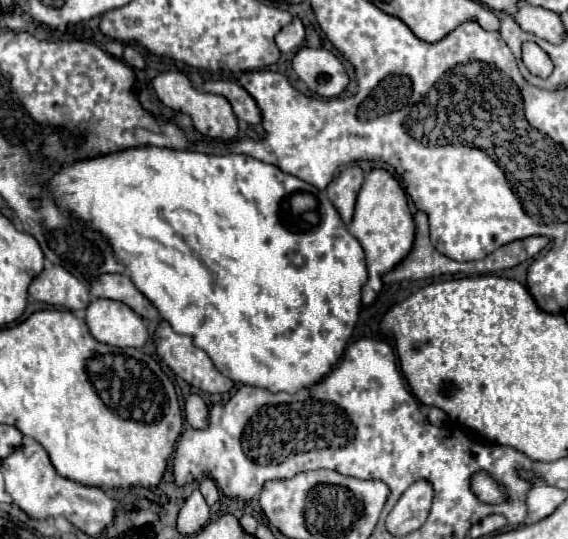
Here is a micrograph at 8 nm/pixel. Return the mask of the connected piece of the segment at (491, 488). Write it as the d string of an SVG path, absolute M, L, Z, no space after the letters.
M479 471L471 477L471 489L483 503L502 503L506 497L505 487L485 471Z

